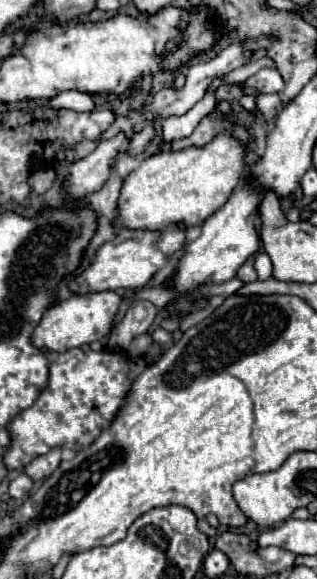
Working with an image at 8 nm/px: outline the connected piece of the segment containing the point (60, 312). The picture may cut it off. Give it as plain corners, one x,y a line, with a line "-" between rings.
99,291
99,293
85,293
85,295
73,295
67,301
59,301
55,307
51,307
43,321
33,331
33,345
45,347
47,351
61,353
73,347
81,347
85,343
101,341
105,335
109,335
115,315
121,305
121,295
115,291

